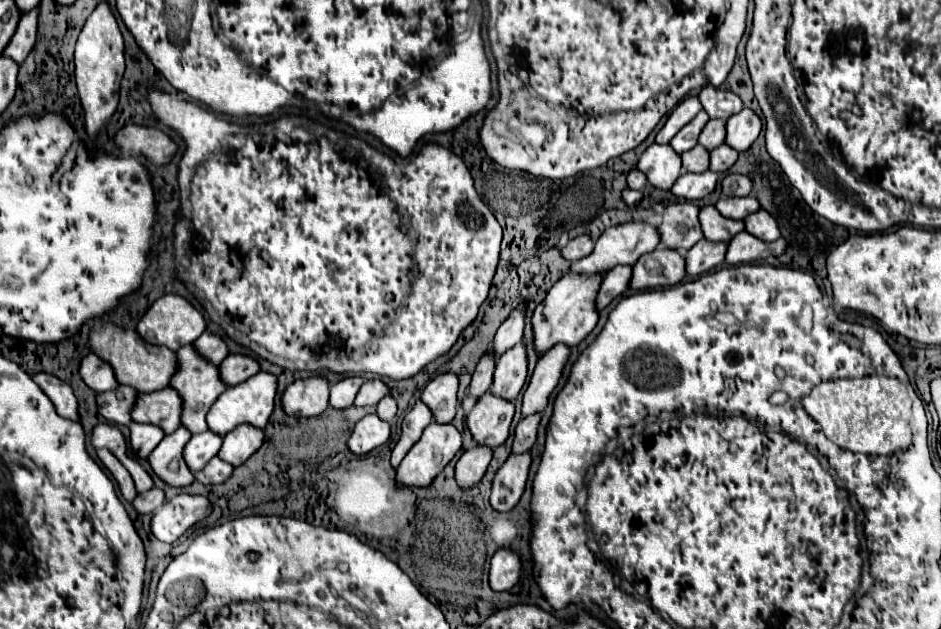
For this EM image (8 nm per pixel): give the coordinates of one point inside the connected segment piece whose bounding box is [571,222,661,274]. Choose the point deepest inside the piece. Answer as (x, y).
(624, 244)

